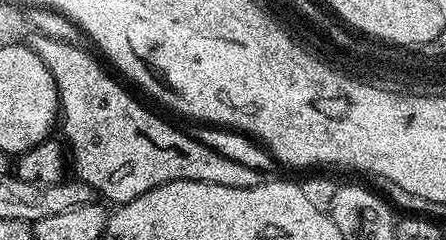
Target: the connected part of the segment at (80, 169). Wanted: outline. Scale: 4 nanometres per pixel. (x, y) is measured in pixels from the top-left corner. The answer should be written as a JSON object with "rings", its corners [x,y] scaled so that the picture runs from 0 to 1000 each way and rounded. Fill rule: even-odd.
{"rings":[[[72,146],[65,167],[65,192],[92,242],[92,258],[101,258],[105,288],[119,308],[119,342],[132,379],[132,458],[137,471],[137,517],[141,500],[141,554],[139,579],[146,588],[148,613],[155,621],[155,683],[164,704],[166,746],[197,767],[202,783],[220,808],[233,838],[251,833],[251,854],[265,858],[271,850],[287,850],[298,825],[307,825],[316,808],[325,808],[334,792],[343,792],[352,775],[370,775],[379,758],[397,758],[399,750],[422,750],[424,758],[469,758],[478,775],[522,775],[525,783],[565,783],[585,758],[585,733],[572,700],[561,700],[554,683],[543,683],[536,667],[525,667],[518,650],[507,650],[500,633],[489,633],[482,617],[471,617],[464,600],[453,600],[446,583],[435,583],[428,567],[417,567],[401,533],[390,533],[383,517],[372,517],[361,488],[348,467],[336,467],[321,433],[309,433],[262,338],[260,321],[251,313],[238,279],[229,283],[217,254],[204,238],[206,221],[191,204],[173,204],[166,192],[148,188],[141,175],[121,167],[119,158]]]}

